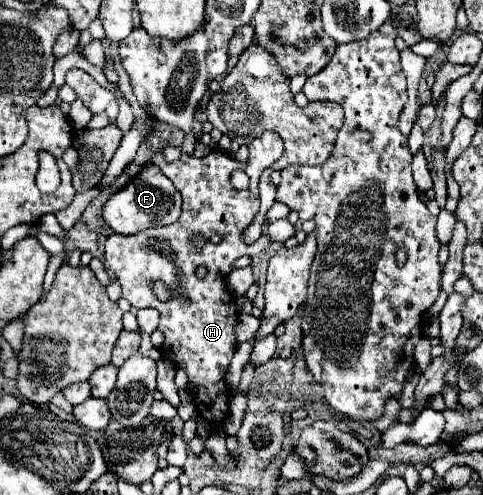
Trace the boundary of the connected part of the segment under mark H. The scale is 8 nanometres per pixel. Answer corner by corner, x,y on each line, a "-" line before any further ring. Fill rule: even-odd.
266,131
250,141
248,163
238,163
222,151
212,151
208,157
192,159
186,163
166,163
164,155
156,153
154,163
182,195
180,219
174,225
154,227
132,237
120,237
112,233
106,241
104,257
110,271
122,285
122,297
128,299
130,305
136,309
152,307
160,313
160,331
166,337
160,353
174,367
182,367
188,373
188,381
194,387
192,401
200,417
204,417
206,421
222,421
228,415
230,401
230,391
224,377
236,349
234,327
238,321
238,307
232,295
226,291
224,275
230,273
230,267
238,257
262,253
270,245
266,235
262,235
258,243
246,245
242,241
242,233
254,221
260,209
258,177
266,167
280,159
282,151
282,139
-
236,169
244,171
250,177
250,185
244,191
238,191
230,185
230,175
-
194,233
200,233
206,239
204,247
196,249
192,245
190,237
-
212,235
220,235
222,243
210,243
-
200,265
210,265
210,273
204,279
196,275
196,269
-
150,279
162,279
172,291
172,301
160,303
150,293

